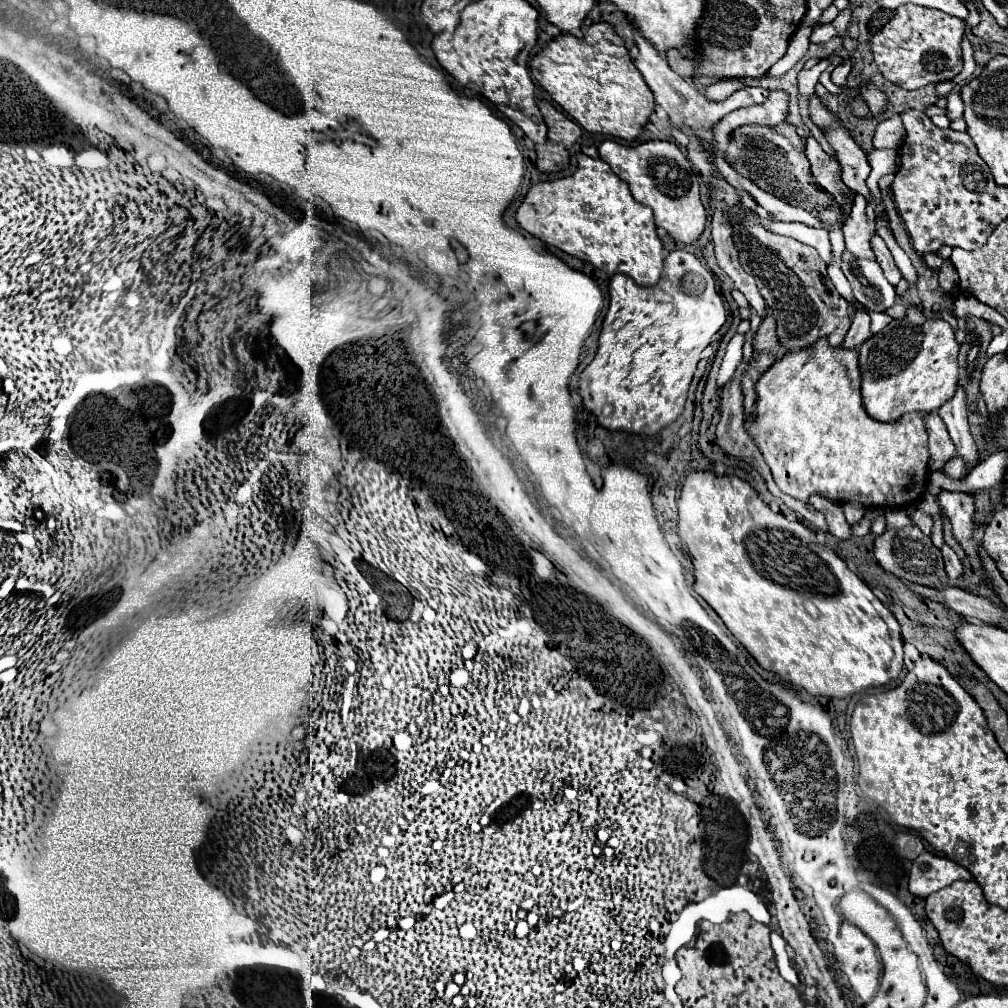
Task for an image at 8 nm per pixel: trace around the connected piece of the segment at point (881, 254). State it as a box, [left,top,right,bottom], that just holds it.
[873,235,901,285]

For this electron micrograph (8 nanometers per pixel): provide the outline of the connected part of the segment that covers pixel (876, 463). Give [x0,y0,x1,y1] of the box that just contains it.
[745,337,929,507]

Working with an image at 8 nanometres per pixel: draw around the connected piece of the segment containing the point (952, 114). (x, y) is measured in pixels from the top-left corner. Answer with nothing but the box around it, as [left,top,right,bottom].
[945,91,963,121]

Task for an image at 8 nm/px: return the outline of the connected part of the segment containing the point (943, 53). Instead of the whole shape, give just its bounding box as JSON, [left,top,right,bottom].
[867,3,965,89]

